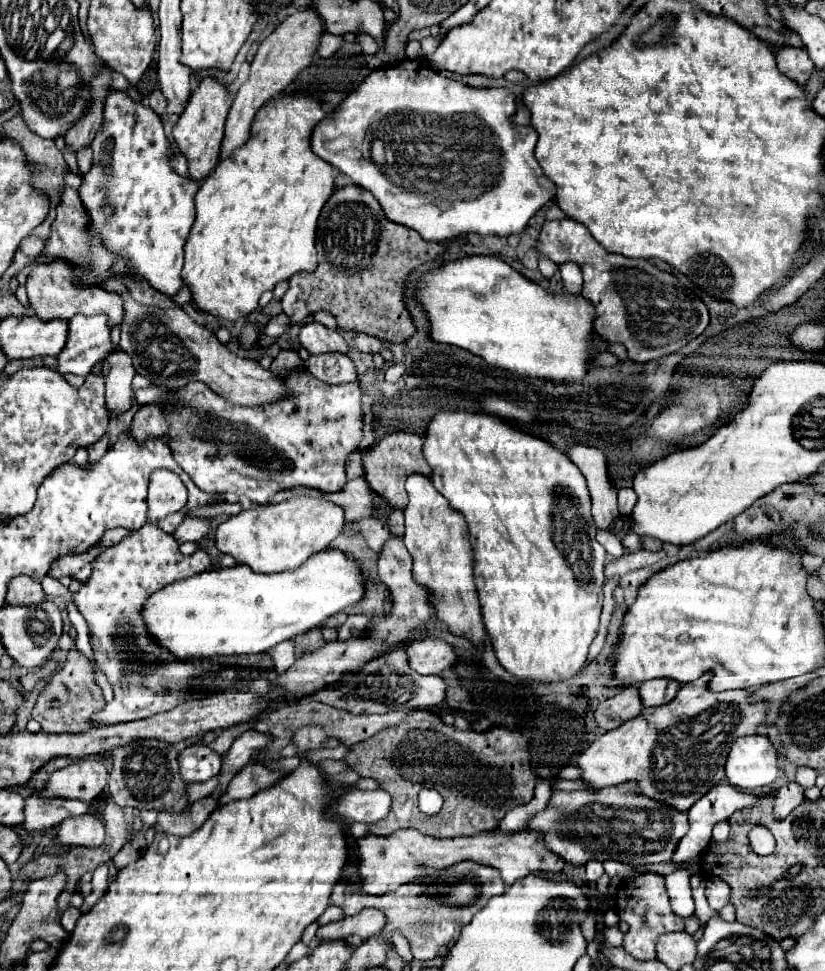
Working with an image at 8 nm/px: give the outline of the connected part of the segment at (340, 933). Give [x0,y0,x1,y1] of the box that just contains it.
[316,910,386,940]

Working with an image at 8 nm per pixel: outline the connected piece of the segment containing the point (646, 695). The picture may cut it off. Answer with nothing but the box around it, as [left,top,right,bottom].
[640,678,682,706]

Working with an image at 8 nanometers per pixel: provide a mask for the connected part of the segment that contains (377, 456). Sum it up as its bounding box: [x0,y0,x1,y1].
[360,432,430,508]

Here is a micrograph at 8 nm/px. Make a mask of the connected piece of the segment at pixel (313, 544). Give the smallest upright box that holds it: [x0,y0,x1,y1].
[216,496,346,572]

